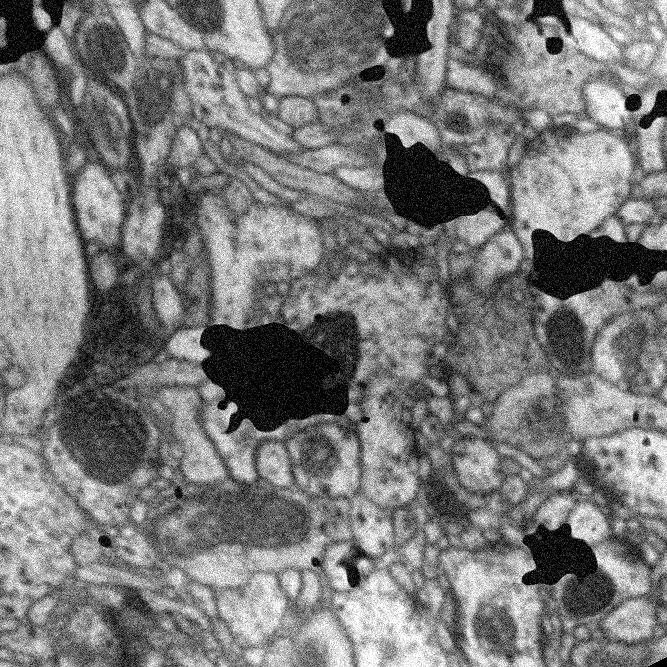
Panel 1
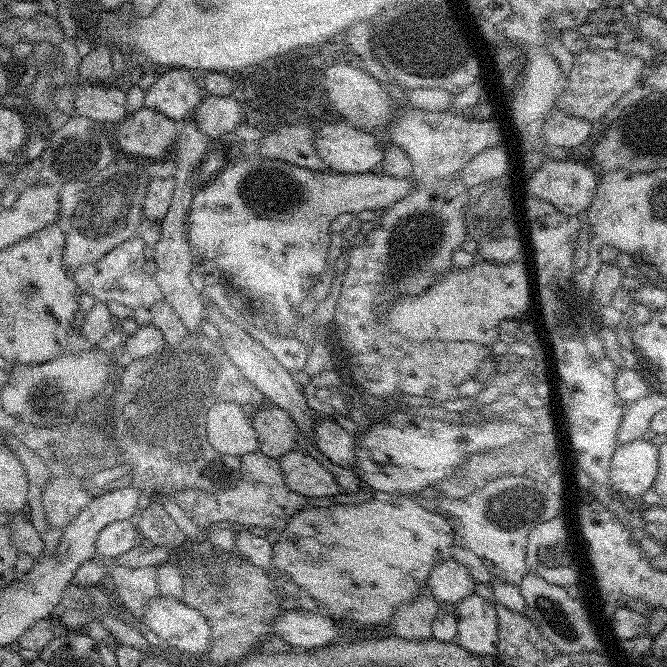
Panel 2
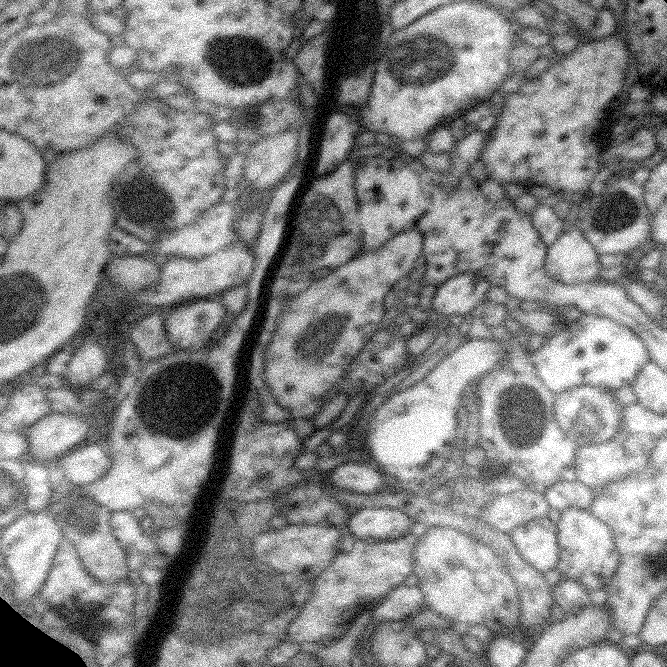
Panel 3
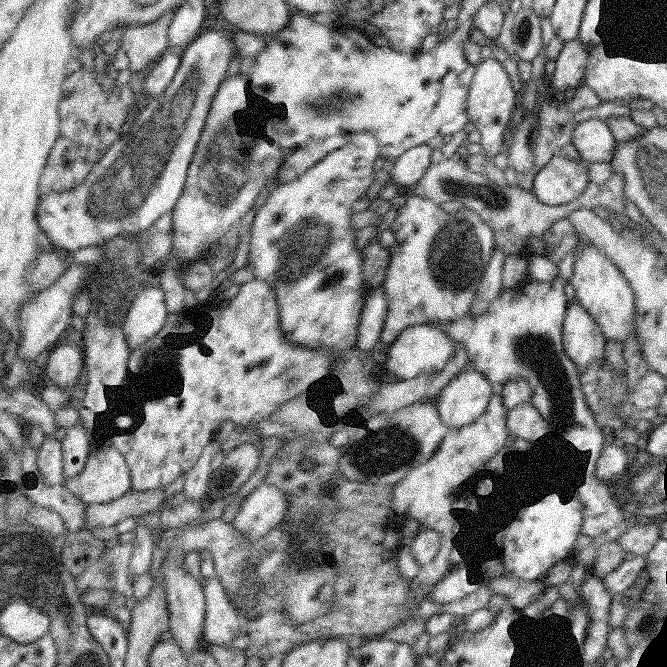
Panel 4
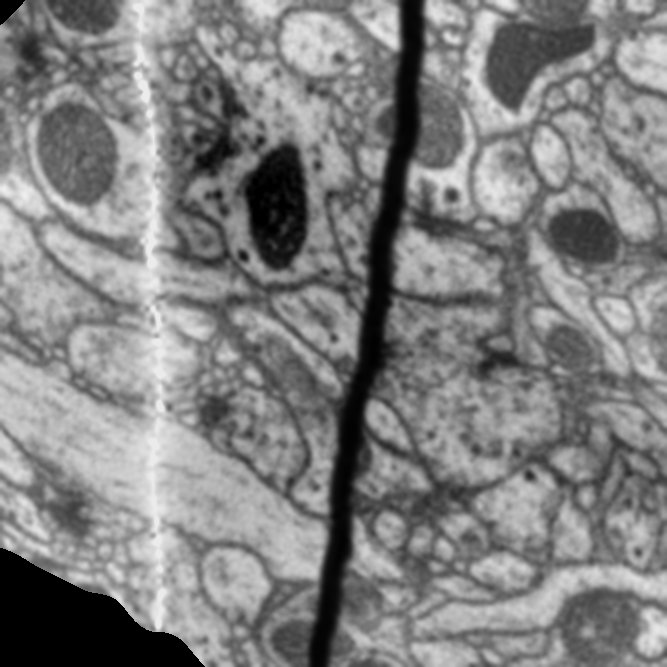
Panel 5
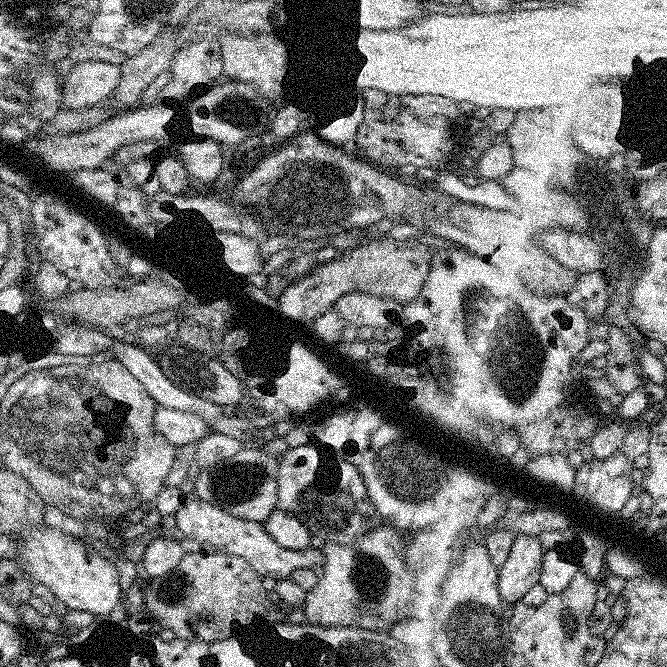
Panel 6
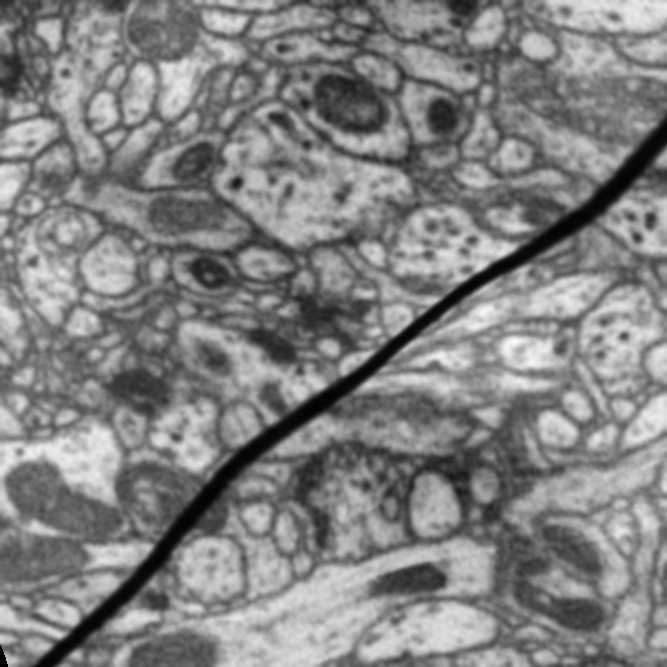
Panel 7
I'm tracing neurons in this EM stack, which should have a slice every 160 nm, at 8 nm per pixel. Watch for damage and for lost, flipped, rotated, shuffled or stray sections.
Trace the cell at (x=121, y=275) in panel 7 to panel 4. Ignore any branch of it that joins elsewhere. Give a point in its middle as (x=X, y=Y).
(x=491, y=98)

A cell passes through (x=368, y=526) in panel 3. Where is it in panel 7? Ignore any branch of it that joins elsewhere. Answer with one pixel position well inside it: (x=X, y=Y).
(x=380, y=74)

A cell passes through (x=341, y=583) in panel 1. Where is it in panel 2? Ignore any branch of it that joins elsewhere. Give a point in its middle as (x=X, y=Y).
(x=571, y=188)

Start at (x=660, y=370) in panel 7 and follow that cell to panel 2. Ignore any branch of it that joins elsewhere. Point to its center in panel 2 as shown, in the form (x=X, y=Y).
(x=176, y=94)

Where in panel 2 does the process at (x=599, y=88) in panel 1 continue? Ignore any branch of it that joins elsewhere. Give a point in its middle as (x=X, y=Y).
(x=307, y=627)

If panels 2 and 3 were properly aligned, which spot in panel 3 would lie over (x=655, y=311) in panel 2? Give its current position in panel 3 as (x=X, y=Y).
(x=494, y=146)

